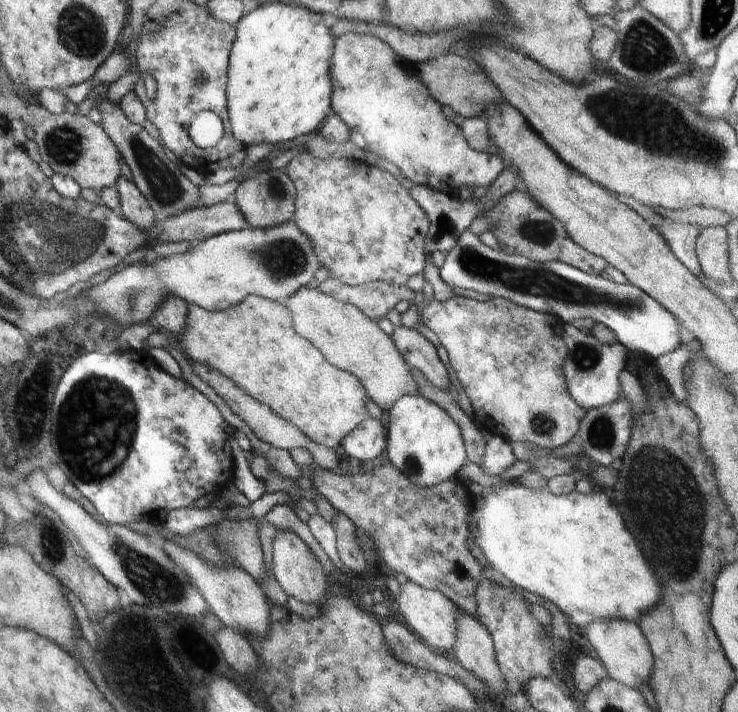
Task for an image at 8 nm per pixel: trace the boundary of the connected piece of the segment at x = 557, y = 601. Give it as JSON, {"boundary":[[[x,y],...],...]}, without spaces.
{"boundary":[[[517,481],[516,484],[508,484],[508,486],[500,486],[494,490],[488,490],[487,494],[482,493],[482,498],[478,500],[478,510],[470,512],[470,528],[468,528],[468,536],[474,540],[474,543],[482,551],[490,568],[502,574],[515,586],[519,586],[524,590],[534,593],[548,601],[554,603],[568,618],[568,624],[576,627],[578,630],[584,629],[586,624],[596,622],[596,620],[612,620],[612,618],[622,618],[622,620],[630,620],[630,622],[638,623],[642,618],[642,614],[646,614],[648,610],[652,610],[658,605],[662,598],[662,586],[660,580],[656,578],[654,570],[650,566],[646,566],[646,558],[642,556],[634,536],[628,532],[628,528],[624,526],[622,516],[618,514],[618,510],[614,508],[612,500],[606,494],[600,492],[591,492],[590,494],[580,494],[577,491],[571,491],[565,494],[553,494],[547,490],[530,490]]]}

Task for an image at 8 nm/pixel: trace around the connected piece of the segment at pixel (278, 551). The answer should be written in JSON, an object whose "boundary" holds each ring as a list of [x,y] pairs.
{"boundary":[[[282,530],[280,534],[275,536],[272,547],[272,558],[274,560],[270,567],[276,581],[280,583],[286,595],[292,596],[300,602],[318,602],[321,607],[324,606],[326,590],[328,590],[326,587],[330,578],[326,575],[326,570],[320,564],[320,558],[316,558],[312,548],[298,534],[286,532],[286,530]]]}

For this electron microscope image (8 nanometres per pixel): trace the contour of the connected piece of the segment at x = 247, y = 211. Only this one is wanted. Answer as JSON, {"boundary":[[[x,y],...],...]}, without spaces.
{"boundary":[[[266,170],[240,182],[235,204],[240,208],[249,227],[269,228],[293,220],[295,216],[295,186],[284,170]]]}

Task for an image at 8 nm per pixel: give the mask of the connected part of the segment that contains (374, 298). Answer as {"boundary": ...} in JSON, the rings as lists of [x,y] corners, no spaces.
{"boundary":[[[330,276],[324,282],[320,282],[318,289],[341,302],[356,306],[366,318],[370,318],[376,324],[381,318],[386,318],[386,315],[390,314],[390,310],[394,309],[394,306],[386,306],[386,300],[390,300],[391,296],[389,294],[391,286],[387,283],[376,286],[370,283],[367,286],[351,286]]]}

